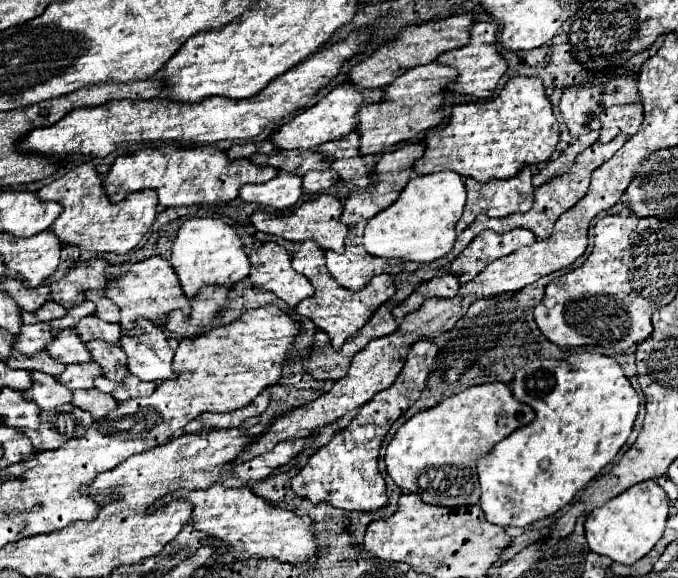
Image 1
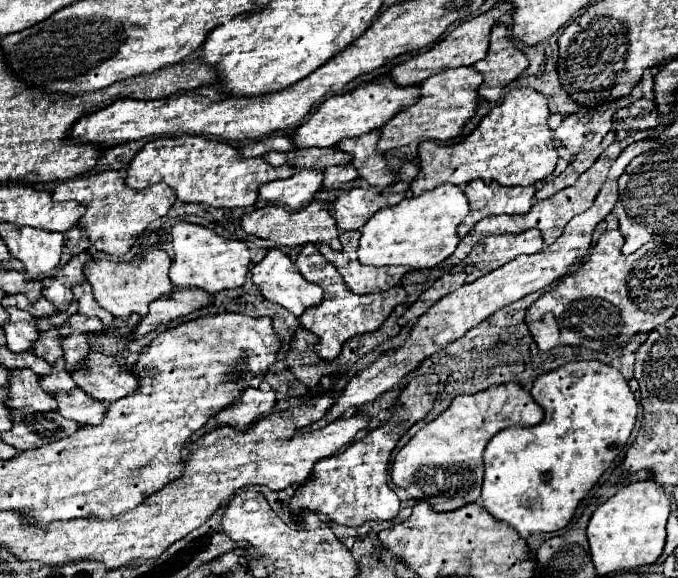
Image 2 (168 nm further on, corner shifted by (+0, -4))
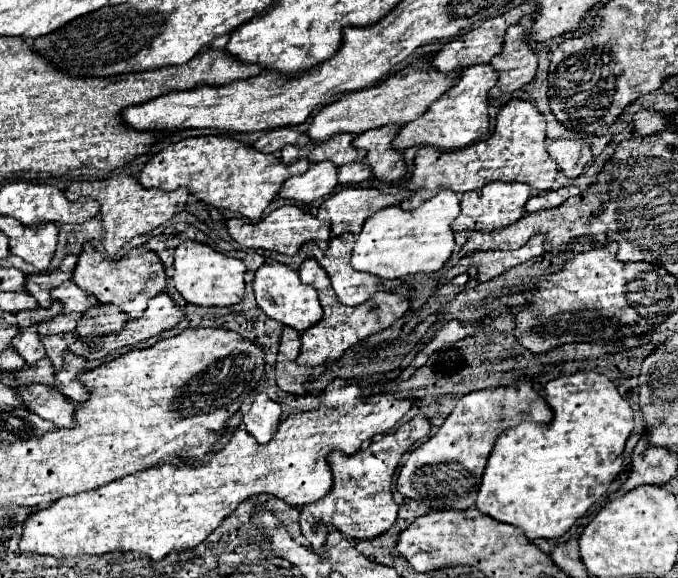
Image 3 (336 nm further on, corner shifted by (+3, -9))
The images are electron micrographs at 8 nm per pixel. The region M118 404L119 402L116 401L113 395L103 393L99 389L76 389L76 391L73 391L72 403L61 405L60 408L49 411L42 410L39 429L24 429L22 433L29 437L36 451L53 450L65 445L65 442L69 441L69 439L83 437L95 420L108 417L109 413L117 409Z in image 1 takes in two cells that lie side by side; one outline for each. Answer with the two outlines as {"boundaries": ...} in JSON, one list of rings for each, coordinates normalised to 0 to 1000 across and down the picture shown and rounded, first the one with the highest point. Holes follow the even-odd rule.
{"boundaries":[[[[142,671],[128,675],[112,673],[112,676],[108,676],[106,701],[134,715],[142,727],[159,721],[161,715],[173,708],[174,699],[176,696],[171,694],[167,683],[152,680]]],[[[100,697],[72,711],[62,709],[60,737],[55,744],[35,742],[53,780],[78,779],[102,760],[122,756],[142,723]]]]}

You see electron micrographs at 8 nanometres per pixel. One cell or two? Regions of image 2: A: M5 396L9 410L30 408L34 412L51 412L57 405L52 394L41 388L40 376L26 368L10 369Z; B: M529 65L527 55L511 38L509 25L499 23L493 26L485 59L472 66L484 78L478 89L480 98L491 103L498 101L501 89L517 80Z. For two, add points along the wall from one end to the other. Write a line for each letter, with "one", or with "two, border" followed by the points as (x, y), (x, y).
A: one
B: one

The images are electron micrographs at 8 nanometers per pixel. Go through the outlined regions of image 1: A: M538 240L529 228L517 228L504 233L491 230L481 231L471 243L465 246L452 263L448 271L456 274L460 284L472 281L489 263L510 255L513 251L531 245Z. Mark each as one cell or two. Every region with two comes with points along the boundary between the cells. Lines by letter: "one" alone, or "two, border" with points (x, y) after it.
A: one

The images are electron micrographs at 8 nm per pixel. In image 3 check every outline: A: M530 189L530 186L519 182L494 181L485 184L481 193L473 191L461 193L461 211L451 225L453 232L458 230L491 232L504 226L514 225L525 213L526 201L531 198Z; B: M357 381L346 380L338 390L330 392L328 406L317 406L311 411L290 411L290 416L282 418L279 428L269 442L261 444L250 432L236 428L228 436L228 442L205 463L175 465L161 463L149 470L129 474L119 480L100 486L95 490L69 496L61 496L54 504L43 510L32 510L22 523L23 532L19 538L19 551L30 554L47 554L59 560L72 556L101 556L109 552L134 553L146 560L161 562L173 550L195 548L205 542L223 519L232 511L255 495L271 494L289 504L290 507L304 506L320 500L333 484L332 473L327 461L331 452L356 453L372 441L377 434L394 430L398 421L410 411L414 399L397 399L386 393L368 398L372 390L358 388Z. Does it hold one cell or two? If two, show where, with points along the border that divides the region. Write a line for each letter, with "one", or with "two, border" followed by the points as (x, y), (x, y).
A: one
B: one

